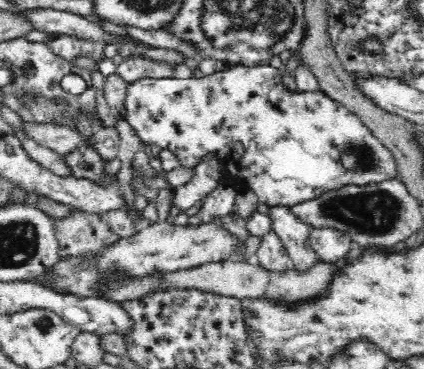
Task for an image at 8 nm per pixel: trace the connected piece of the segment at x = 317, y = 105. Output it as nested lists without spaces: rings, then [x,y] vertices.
[[[269,65],[269,66],[260,66],[260,67],[244,67],[244,66],[234,66],[234,67],[229,67],[229,66],[225,66],[225,67],[221,67],[221,68],[220,68],[220,69],[217,69],[217,71],[216,71],[216,72],[215,72],[215,73],[213,73],[213,74],[212,74],[212,75],[207,75],[207,76],[206,76],[206,77],[201,77],[201,78],[197,78],[197,77],[194,77],[194,76],[193,76],[193,77],[191,77],[191,78],[171,78],[171,77],[143,77],[143,78],[141,78],[141,80],[136,80],[136,81],[133,81],[133,82],[132,82],[132,83],[129,83],[129,88],[128,88],[128,93],[127,93],[127,100],[126,100],[126,107],[127,107],[127,116],[126,116],[126,121],[127,121],[127,122],[128,122],[128,124],[129,124],[129,125],[130,125],[130,126],[131,126],[131,127],[132,127],[132,128],[133,128],[133,129],[134,129],[134,130],[135,130],[135,131],[136,131],[136,132],[137,132],[137,135],[139,135],[139,137],[141,137],[141,138],[142,138],[142,139],[143,139],[143,140],[144,140],[144,142],[145,142],[145,143],[149,143],[149,144],[153,144],[153,145],[156,145],[156,146],[158,146],[158,147],[160,147],[160,148],[161,148],[161,149],[164,149],[164,148],[167,148],[167,149],[169,149],[169,150],[171,150],[171,151],[172,151],[172,152],[173,152],[173,153],[174,153],[174,154],[175,154],[175,156],[176,156],[176,157],[177,157],[177,158],[178,158],[178,160],[179,160],[179,161],[180,161],[180,164],[181,164],[181,165],[183,165],[183,166],[188,166],[188,167],[189,167],[189,168],[194,168],[194,166],[195,166],[195,165],[196,165],[196,164],[197,164],[197,162],[199,162],[199,160],[201,160],[201,159],[202,159],[202,158],[203,158],[203,156],[205,156],[205,155],[211,155],[211,154],[213,154],[213,155],[215,155],[215,156],[216,156],[216,157],[217,157],[217,158],[218,158],[218,159],[219,159],[219,162],[221,162],[221,164],[222,164],[222,165],[224,165],[224,168],[226,168],[226,170],[228,170],[228,172],[230,172],[230,176],[229,176],[229,178],[227,178],[227,179],[226,179],[226,180],[225,180],[225,181],[224,181],[224,183],[226,183],[226,184],[229,184],[229,185],[230,185],[230,186],[236,186],[236,187],[237,187],[237,188],[240,188],[240,187],[241,187],[241,186],[245,186],[245,185],[248,185],[248,186],[250,186],[250,188],[252,188],[252,189],[253,189],[253,190],[254,190],[254,192],[256,192],[256,193],[257,193],[257,194],[258,194],[258,200],[260,200],[260,201],[261,201],[261,202],[264,202],[264,203],[265,203],[265,204],[268,204],[268,205],[269,205],[269,206],[271,206],[271,204],[287,204],[287,205],[290,205],[290,206],[295,206],[295,205],[298,205],[298,204],[301,204],[301,203],[302,203],[302,202],[307,202],[307,201],[310,201],[310,200],[315,200],[315,199],[316,199],[316,198],[319,198],[319,197],[322,197],[322,196],[323,196],[323,195],[326,195],[326,194],[327,194],[327,193],[328,193],[328,192],[331,192],[331,191],[334,191],[334,190],[339,190],[339,189],[340,189],[340,188],[343,188],[343,187],[354,187],[354,186],[357,186],[357,187],[364,187],[364,186],[369,186],[369,185],[376,185],[376,184],[379,184],[379,183],[382,183],[382,182],[385,182],[385,181],[401,181],[401,185],[403,185],[403,184],[402,184],[402,180],[400,180],[400,172],[399,172],[399,169],[398,169],[398,161],[397,161],[397,160],[395,160],[395,157],[394,157],[394,153],[393,153],[393,152],[391,152],[391,151],[390,151],[390,149],[389,149],[389,148],[387,148],[387,147],[386,147],[386,144],[383,144],[383,143],[382,143],[382,141],[381,141],[381,140],[379,140],[379,137],[375,137],[375,134],[373,134],[373,132],[372,132],[372,131],[371,131],[371,130],[370,130],[370,129],[369,129],[369,128],[368,128],[368,127],[367,127],[367,126],[366,126],[366,125],[365,125],[365,124],[363,124],[363,121],[362,121],[362,120],[361,120],[361,119],[360,119],[360,118],[359,118],[359,117],[358,117],[358,116],[357,116],[357,115],[356,115],[356,114],[355,114],[355,113],[354,113],[354,112],[351,112],[351,111],[350,111],[350,110],[347,110],[347,108],[345,108],[345,107],[344,107],[344,106],[343,106],[343,105],[342,105],[342,104],[341,104],[341,103],[340,103],[340,102],[337,102],[337,101],[336,101],[336,100],[333,100],[333,99],[332,99],[332,98],[329,98],[329,97],[328,97],[328,96],[327,96],[327,95],[326,95],[326,94],[324,94],[324,93],[319,93],[319,92],[316,92],[316,93],[313,93],[313,94],[311,94],[311,93],[307,93],[307,92],[304,92],[304,93],[301,93],[301,92],[299,92],[299,91],[298,91],[298,92],[294,92],[294,93],[293,93],[293,92],[290,92],[290,91],[288,91],[288,90],[287,90],[287,89],[286,89],[286,88],[285,88],[285,86],[284,86],[284,85],[283,85],[283,82],[282,82],[282,81],[281,81],[281,77],[282,77],[282,72],[281,72],[281,70],[280,70],[280,69],[278,69],[278,68],[275,68],[275,67],[273,67],[273,66],[271,66],[271,65]]]

